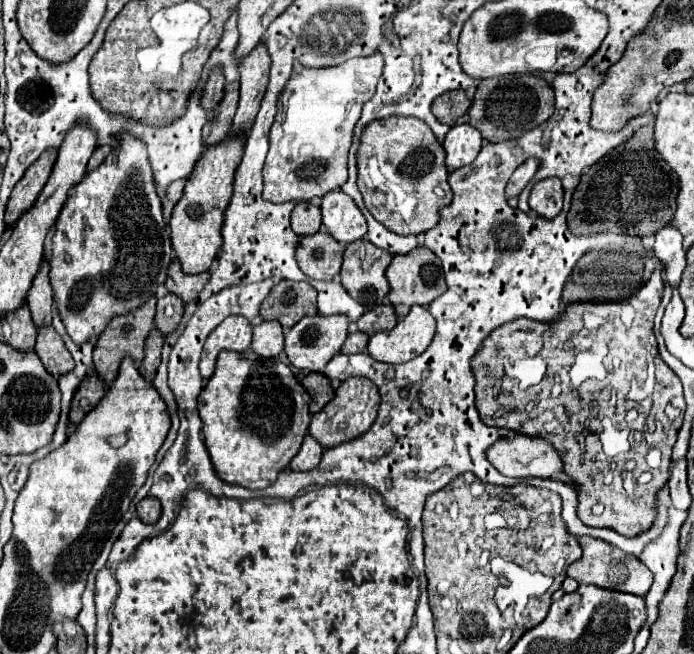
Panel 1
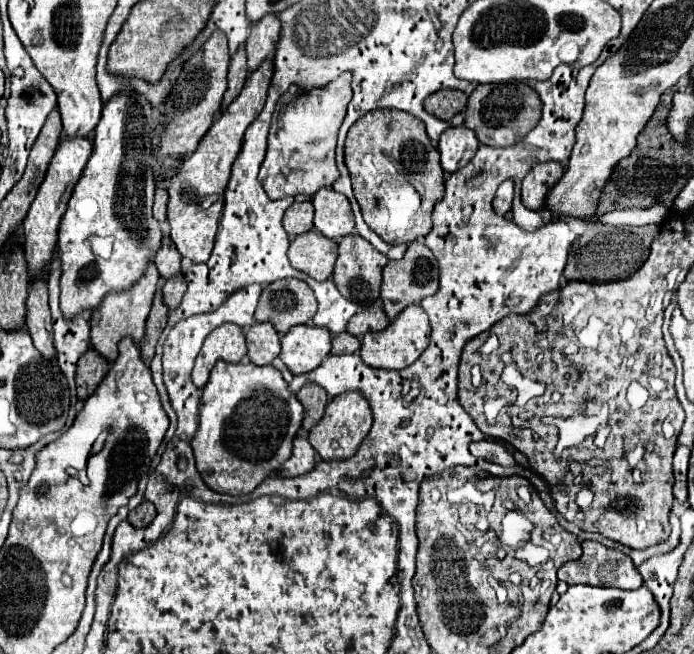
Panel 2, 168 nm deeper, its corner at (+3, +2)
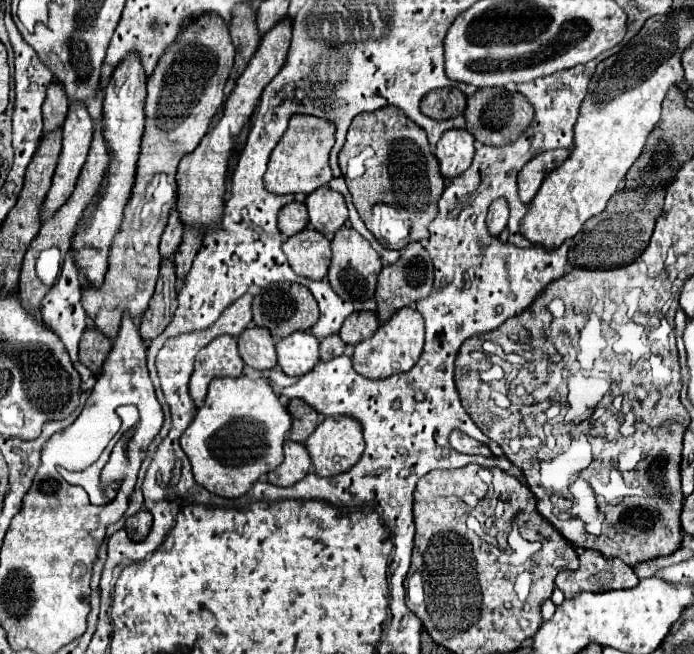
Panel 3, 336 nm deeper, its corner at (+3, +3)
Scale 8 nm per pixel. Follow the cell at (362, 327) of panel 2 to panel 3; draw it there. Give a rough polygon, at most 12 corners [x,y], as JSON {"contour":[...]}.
{"contour":[[353,312],[341,326],[345,344],[359,344],[379,328],[373,312]]}

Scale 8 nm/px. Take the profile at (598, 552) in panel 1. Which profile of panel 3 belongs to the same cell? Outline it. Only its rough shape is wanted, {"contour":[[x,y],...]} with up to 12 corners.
{"contour":[[595,550],[579,554],[575,572],[561,570],[555,586],[579,592],[627,590],[639,578],[623,560]]}

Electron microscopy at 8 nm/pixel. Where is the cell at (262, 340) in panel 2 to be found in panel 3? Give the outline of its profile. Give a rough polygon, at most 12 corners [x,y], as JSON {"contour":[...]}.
{"contour":[[251,326],[239,336],[239,356],[257,370],[277,364],[269,330]]}

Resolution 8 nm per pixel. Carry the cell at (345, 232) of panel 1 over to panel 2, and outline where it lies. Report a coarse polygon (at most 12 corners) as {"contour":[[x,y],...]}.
{"contour":[[319,189],[315,229],[333,241],[355,231],[349,199]]}

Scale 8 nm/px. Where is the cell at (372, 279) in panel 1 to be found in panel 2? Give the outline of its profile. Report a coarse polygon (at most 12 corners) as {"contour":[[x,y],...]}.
{"contour":[[359,235],[339,243],[333,281],[343,297],[379,301],[387,257]]}

